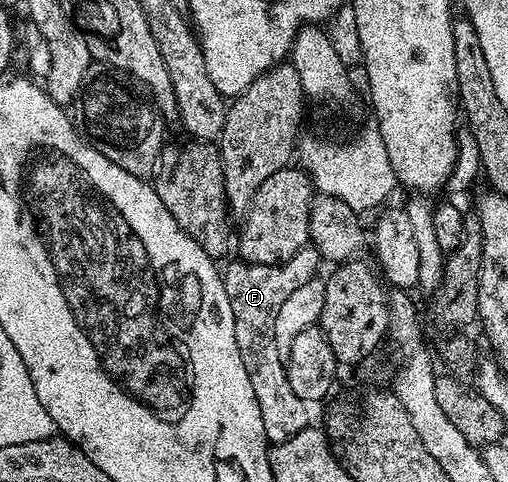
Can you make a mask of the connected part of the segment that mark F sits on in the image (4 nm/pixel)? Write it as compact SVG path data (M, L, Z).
M305 247L281 265L252 265L249 261L232 260L227 262L228 266L223 266L222 276L230 299L230 311L234 311L234 339L238 339L242 364L246 367L246 375L250 375L254 399L258 399L258 411L262 411L266 439L272 445L280 445L290 439L290 435L298 435L298 431L309 428L310 405L298 399L290 387L285 358L278 355L274 343L274 315L278 315L278 307L286 303L286 298L295 289L317 276L316 268L322 265L322 258L315 247Z

